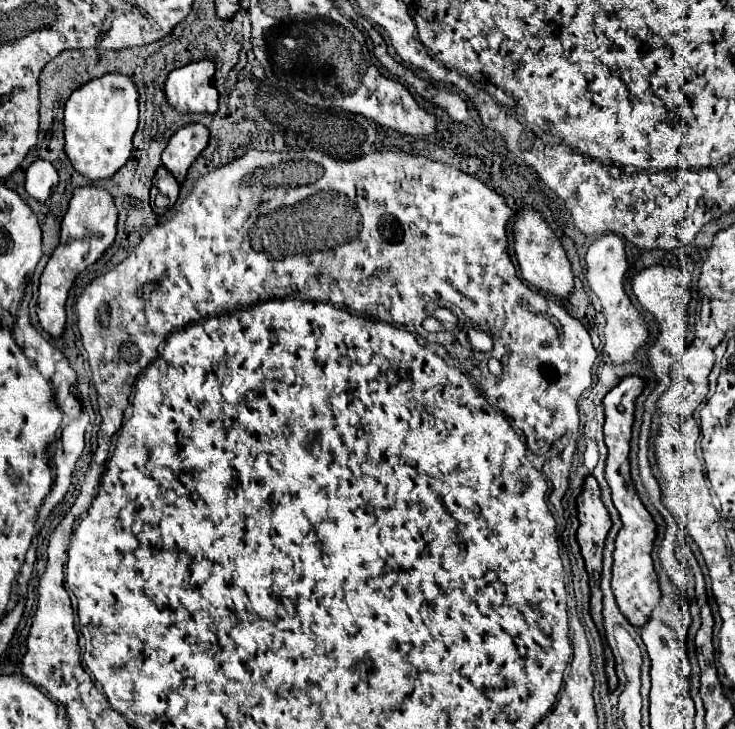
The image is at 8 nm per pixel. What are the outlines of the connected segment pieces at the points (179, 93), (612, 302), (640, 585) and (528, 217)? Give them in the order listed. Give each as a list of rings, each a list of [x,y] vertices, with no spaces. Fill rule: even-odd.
[[[202,59],[170,71],[166,79],[168,103],[182,113],[214,113],[218,91],[214,83],[214,61]]]
[[[602,235],[596,239],[586,253],[586,281],[590,289],[598,295],[604,313],[606,313],[606,329],[604,329],[604,351],[614,363],[626,363],[634,357],[636,349],[642,347],[648,339],[648,329],[644,325],[642,315],[638,309],[630,303],[628,295],[624,293],[624,275],[628,271],[628,261],[626,261],[626,251],[624,251],[624,241],[614,235]]]
[[[624,377],[612,391],[606,393],[602,399],[604,403],[604,441],[608,447],[608,459],[606,459],[606,481],[612,491],[614,507],[620,513],[622,529],[616,537],[616,549],[614,549],[614,567],[612,567],[612,591],[616,597],[616,603],[622,611],[622,615],[630,621],[630,625],[640,627],[644,621],[648,621],[650,613],[660,601],[660,587],[656,579],[656,571],[652,567],[652,543],[656,539],[656,523],[652,515],[646,511],[642,501],[636,495],[636,489],[632,485],[630,477],[630,465],[628,465],[628,451],[630,451],[630,429],[634,423],[634,401],[642,393],[644,381],[640,377]]]
[[[524,207],[516,215],[516,221],[514,221],[514,253],[516,253],[518,265],[520,265],[522,277],[530,285],[534,285],[534,287],[538,287],[538,289],[542,289],[554,297],[568,297],[572,293],[572,289],[574,289],[572,265],[566,257],[566,251],[562,249],[560,239],[548,227],[548,223],[544,221],[540,211]]]

